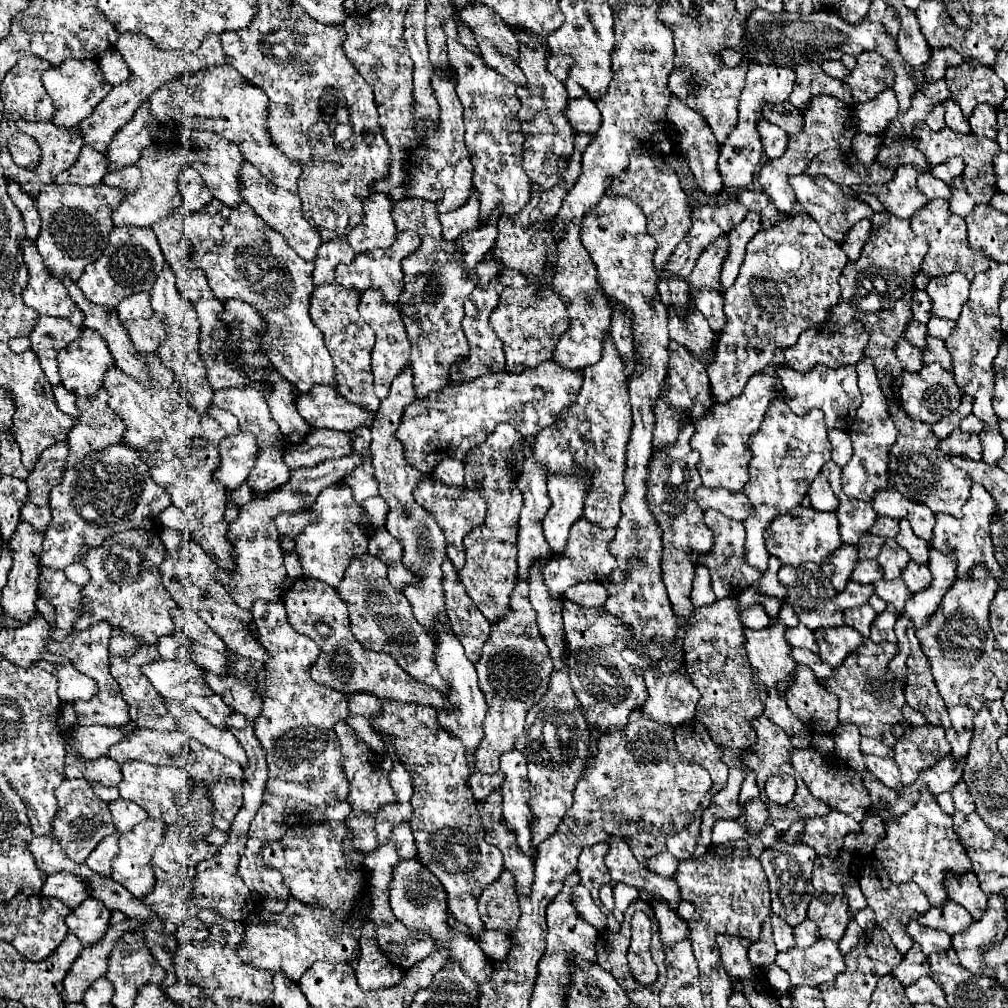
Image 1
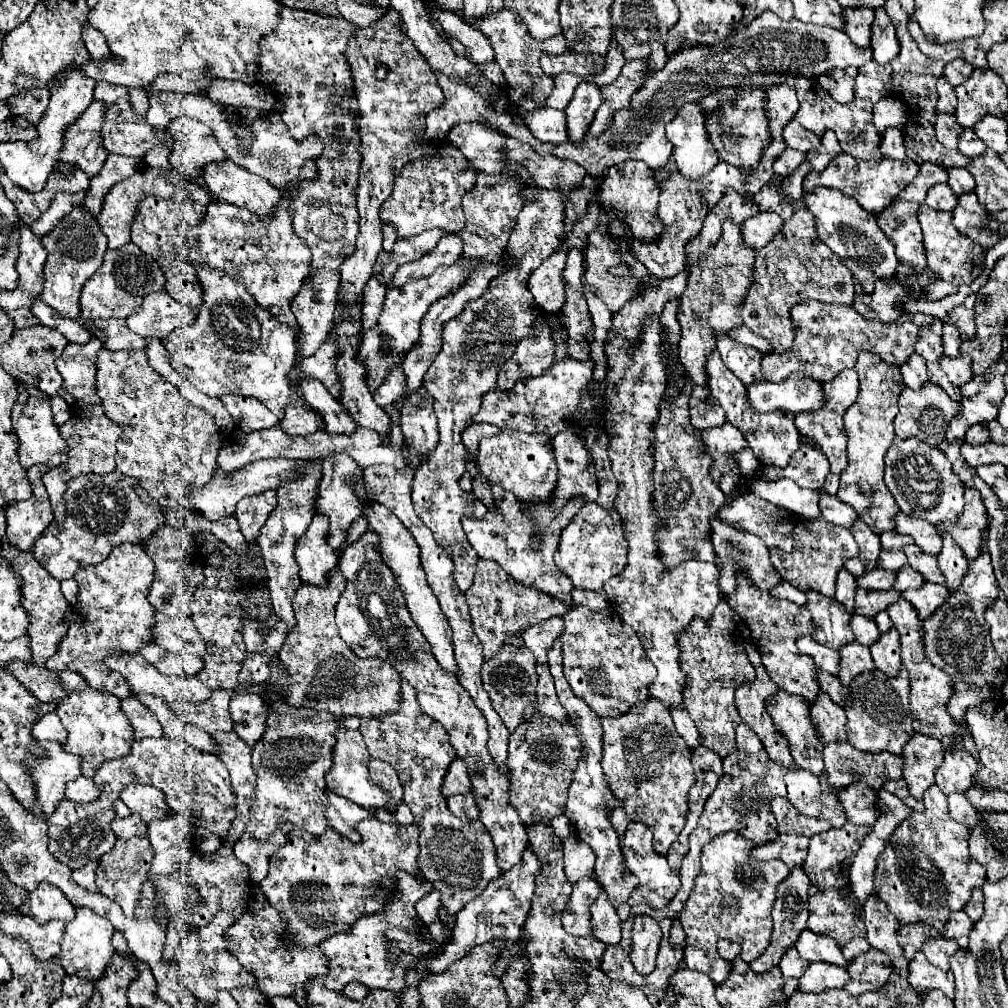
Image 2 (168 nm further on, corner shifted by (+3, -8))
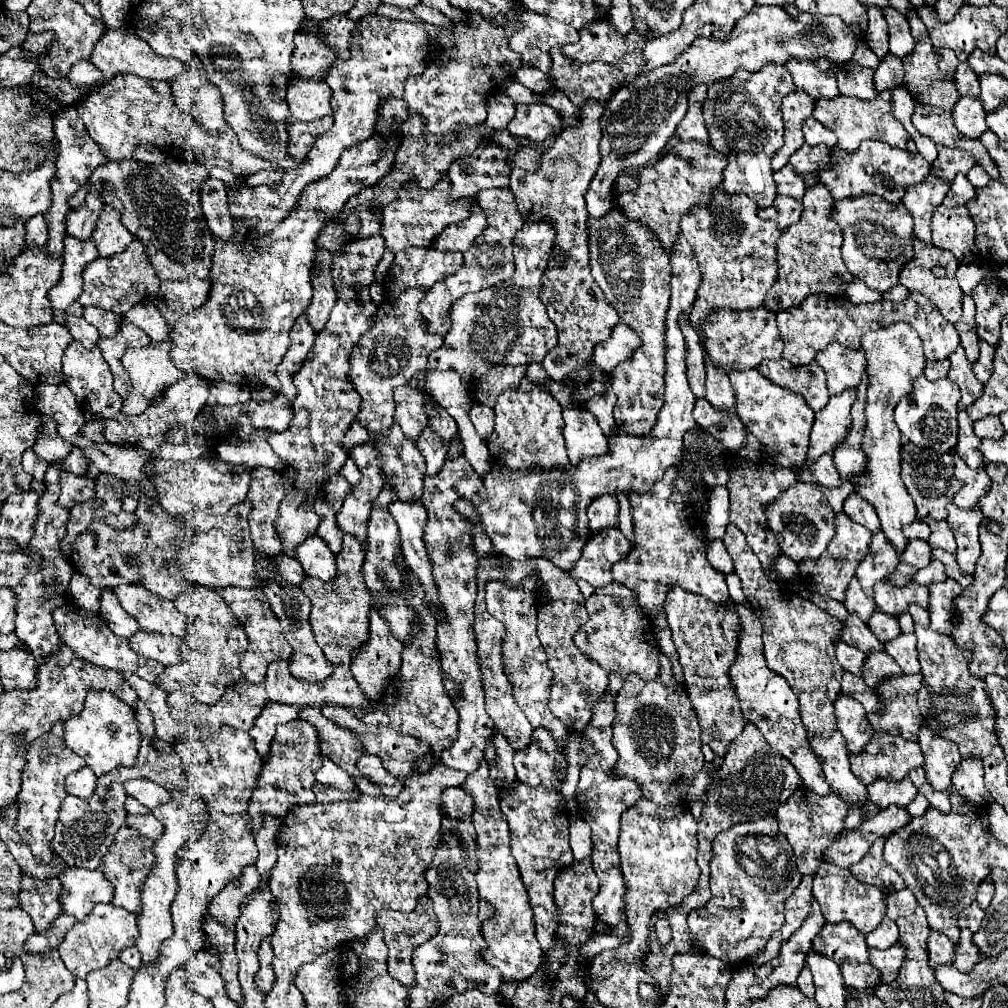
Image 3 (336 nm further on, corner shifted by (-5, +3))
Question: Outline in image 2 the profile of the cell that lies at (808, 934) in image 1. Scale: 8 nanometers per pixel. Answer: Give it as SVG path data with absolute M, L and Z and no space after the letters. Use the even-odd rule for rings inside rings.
M808 928L802 930L796 942L796 950L800 952L800 958L808 962L828 962L828 964L836 964L842 968L848 966L848 960L842 956L842 950L834 938L814 934Z

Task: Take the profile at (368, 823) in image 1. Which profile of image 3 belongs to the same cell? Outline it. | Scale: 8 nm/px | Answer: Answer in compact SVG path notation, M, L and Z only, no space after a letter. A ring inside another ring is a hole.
M324 757L322 769L316 773L316 781L324 783L324 785L330 785L330 787L336 787L340 791L356 791L358 789L354 779L326 757Z

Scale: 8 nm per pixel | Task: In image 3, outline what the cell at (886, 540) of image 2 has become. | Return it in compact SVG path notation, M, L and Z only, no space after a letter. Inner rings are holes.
M914 521L914 523L904 527L904 537L906 539L924 539L924 541L928 541L928 535L930 535L930 527L924 521Z

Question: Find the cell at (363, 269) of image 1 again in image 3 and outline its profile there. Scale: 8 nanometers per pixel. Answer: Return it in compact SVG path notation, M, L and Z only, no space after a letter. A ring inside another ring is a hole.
M474 205L472 215L466 219L466 223L464 225L452 223L444 227L444 231L434 239L432 247L438 251L466 251L472 245L472 241L484 231L484 227L486 227L486 215L478 205Z

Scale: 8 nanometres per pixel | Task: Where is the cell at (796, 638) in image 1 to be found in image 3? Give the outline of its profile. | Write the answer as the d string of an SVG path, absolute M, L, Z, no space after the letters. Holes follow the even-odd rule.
M836 641L836 659L840 661L840 665L846 671L850 671L854 675L860 675L860 667L864 663L864 657L866 655L862 651L858 651L856 647L846 645L844 641Z

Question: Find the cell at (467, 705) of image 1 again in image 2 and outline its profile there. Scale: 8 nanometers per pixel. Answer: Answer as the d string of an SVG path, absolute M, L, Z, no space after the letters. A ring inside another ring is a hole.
M370 502L368 506L364 506L364 516L368 518L368 528L376 530L380 534L380 554L384 558L384 562L388 562L388 566L392 568L392 572L396 574L396 580L400 582L400 588L404 590L404 598L408 602L408 610L412 614L412 620L416 622L416 626L420 628L420 632L426 636L426 640L432 646L432 654L436 656L436 660L440 662L440 666L444 666L444 670L452 670L456 672L456 660L454 660L454 646L452 646L452 630L448 626L448 620L444 618L440 604L436 602L436 596L432 594L426 578L424 578L424 570L420 566L420 548L416 544L416 540L412 538L412 534L406 530L404 524L398 522L398 518L384 508L378 502Z

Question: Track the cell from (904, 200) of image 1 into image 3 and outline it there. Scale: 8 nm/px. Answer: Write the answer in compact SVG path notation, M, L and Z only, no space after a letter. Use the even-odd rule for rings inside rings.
M940 147L938 149L938 157L932 163L930 175L936 175L936 179L944 179L944 181L950 183L954 179L954 175L958 175L958 173L964 173L966 175L974 163L976 161L966 151Z

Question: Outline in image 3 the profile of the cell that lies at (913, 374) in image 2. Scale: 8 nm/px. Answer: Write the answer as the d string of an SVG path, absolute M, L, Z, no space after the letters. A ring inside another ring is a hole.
M942 359L942 361L932 361L932 363L926 363L924 375L926 375L930 381L936 381L936 379L946 377L948 367L950 367L950 361L948 361L948 359Z

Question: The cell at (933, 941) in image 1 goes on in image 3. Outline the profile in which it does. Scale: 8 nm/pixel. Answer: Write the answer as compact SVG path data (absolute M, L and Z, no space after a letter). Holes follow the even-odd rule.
M962 929L960 931L960 943L956 945L956 959L952 959L952 965L958 971L970 971L972 965L978 963L980 959L982 959L980 951L972 943L972 931Z

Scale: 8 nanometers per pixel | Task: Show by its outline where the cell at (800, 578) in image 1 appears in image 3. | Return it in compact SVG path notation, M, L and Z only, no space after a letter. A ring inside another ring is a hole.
M848 615L842 621L842 633L840 639L864 653L868 651L876 651L876 649L884 649L884 645L872 635L872 631L868 629L868 625L860 619L856 619L856 615Z

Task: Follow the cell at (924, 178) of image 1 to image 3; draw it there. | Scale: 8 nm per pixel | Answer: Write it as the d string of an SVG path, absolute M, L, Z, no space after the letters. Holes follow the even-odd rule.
M956 175L956 179L952 181L950 189L948 189L948 195L944 197L944 207L956 207L956 205L964 205L966 201L970 201L972 197L976 195L976 189L968 183L966 175Z

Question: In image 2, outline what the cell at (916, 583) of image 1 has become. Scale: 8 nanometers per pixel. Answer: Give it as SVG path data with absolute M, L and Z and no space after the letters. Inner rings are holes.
M926 582L920 590L906 590L902 596L904 596L904 600L908 600L916 608L918 618L926 620L948 600L950 592L940 584Z

